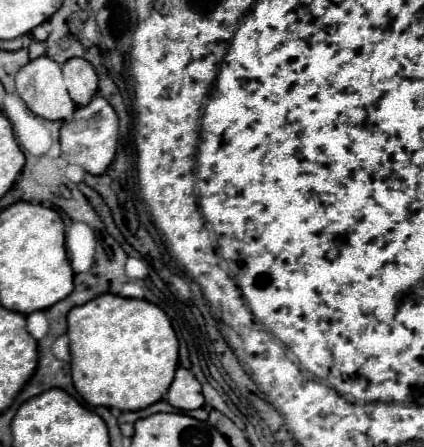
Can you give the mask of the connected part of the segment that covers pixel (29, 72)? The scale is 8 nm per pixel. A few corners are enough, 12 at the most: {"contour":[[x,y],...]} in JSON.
{"contour":[[50,57],[16,73],[28,109],[48,121],[76,111],[62,71]]}

